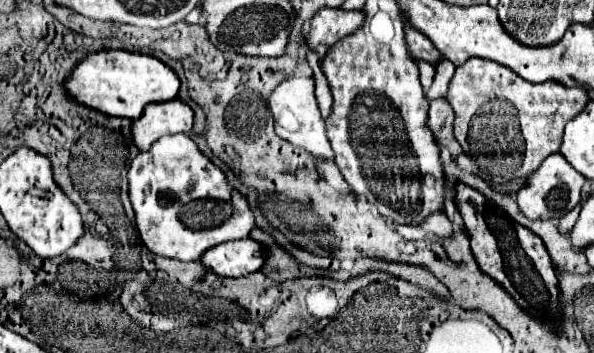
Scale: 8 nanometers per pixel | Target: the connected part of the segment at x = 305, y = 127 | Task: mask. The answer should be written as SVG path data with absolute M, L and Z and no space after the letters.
M287 78L283 80L275 92L269 96L269 108L275 118L275 132L289 140L295 146L309 150L319 158L333 158L331 144L325 132L325 122L315 98L315 82L313 78Z

